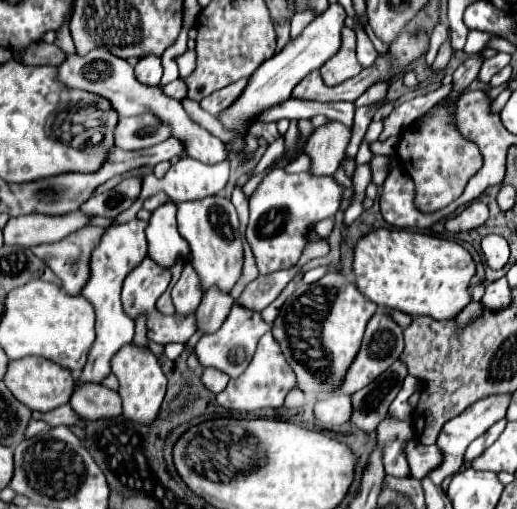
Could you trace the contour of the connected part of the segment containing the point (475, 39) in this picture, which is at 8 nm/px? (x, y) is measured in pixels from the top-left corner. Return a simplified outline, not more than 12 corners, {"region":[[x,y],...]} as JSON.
{"region":[[470,30],[464,52],[478,54],[498,38],[492,32]]}

